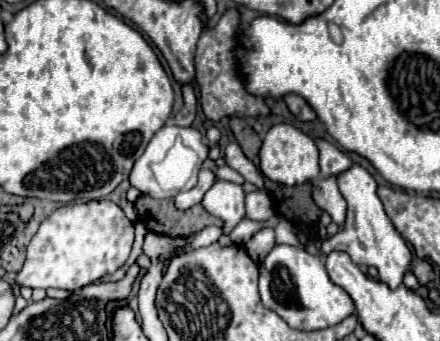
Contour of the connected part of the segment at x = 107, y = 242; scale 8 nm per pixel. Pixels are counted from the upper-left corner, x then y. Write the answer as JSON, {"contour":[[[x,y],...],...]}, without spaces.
{"contour":[[[88,201],[82,205],[66,205],[42,221],[38,233],[28,245],[28,257],[22,271],[16,275],[18,287],[58,287],[82,289],[106,273],[122,267],[134,243],[134,223],[124,211],[108,201]]]}

